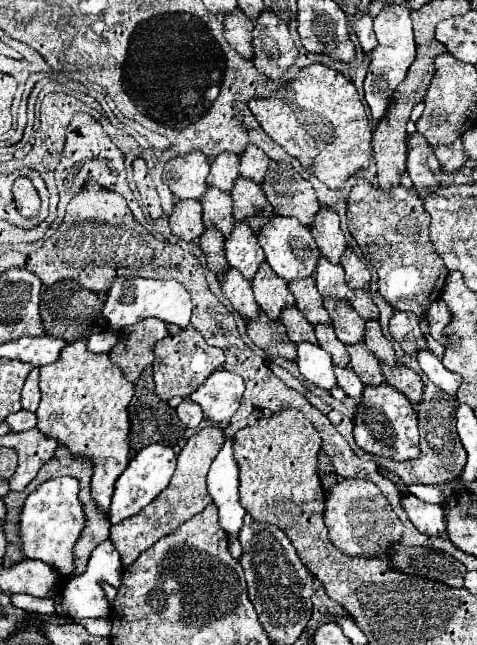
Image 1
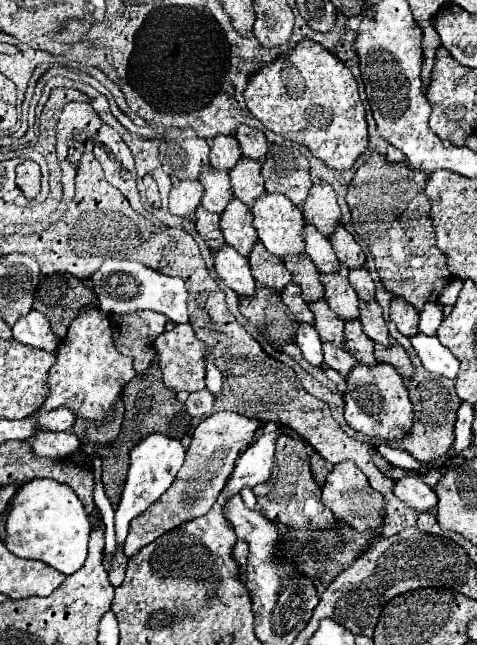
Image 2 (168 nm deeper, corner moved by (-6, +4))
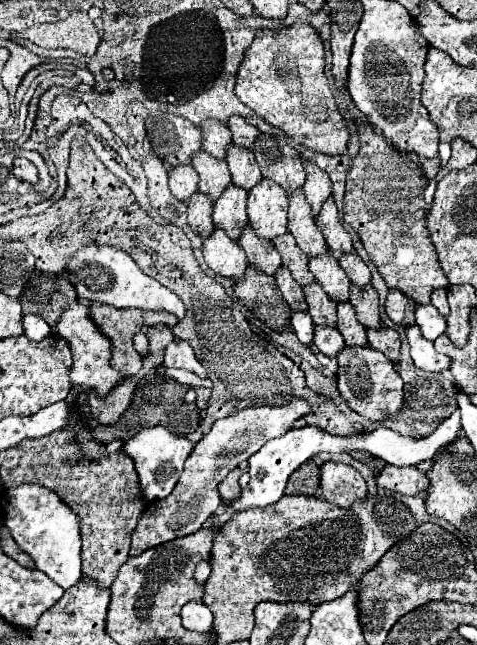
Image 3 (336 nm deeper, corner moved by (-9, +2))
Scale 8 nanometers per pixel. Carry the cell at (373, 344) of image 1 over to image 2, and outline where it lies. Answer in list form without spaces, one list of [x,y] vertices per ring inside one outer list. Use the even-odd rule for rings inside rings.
[[[360,301],[358,309],[360,309],[358,319],[364,327],[364,333],[376,343],[390,345],[392,339],[388,335],[388,327],[386,327],[386,321],[382,317],[382,307],[376,301]]]

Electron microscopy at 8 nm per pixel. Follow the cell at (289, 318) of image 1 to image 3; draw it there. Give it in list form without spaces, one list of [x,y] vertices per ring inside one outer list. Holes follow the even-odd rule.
[[[279,267],[275,281],[277,281],[277,287],[281,289],[285,301],[289,303],[289,307],[291,307],[293,311],[307,311],[307,303],[305,303],[303,289],[301,289],[301,285],[291,277],[291,273],[289,273],[285,267]]]

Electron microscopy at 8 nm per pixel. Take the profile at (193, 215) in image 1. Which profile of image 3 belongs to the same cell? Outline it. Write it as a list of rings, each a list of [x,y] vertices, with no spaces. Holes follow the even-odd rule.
[[[179,165],[169,171],[169,189],[179,201],[187,201],[193,193],[197,193],[199,177],[191,165]]]

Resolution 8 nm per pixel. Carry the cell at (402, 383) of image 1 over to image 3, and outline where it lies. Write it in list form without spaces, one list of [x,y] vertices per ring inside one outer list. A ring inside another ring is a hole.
[[[369,329],[367,331],[367,339],[369,339],[369,345],[377,351],[381,351],[385,357],[389,357],[393,363],[397,363],[399,355],[401,355],[401,343],[399,343],[399,333],[395,329]]]

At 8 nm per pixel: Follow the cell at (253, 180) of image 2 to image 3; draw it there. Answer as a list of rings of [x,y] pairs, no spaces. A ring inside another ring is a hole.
[[[231,145],[227,149],[227,165],[231,171],[233,185],[237,185],[245,191],[253,189],[253,185],[257,185],[263,179],[253,153],[239,145]]]

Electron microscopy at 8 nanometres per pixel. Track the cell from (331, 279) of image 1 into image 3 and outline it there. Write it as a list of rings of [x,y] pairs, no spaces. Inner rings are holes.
[[[301,189],[289,195],[289,231],[309,257],[321,257],[321,253],[329,253],[323,233],[317,229],[315,217]]]

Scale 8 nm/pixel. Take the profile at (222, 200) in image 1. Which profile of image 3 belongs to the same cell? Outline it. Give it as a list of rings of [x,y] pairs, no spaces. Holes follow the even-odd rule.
[[[201,151],[193,155],[193,167],[199,173],[199,191],[205,193],[211,201],[221,197],[221,193],[231,185],[229,167],[223,159],[215,159],[209,153]]]

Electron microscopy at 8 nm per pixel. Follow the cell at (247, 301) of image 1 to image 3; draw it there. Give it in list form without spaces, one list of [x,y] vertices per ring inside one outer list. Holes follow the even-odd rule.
[[[215,229],[211,237],[203,241],[203,257],[205,263],[217,273],[227,279],[239,281],[247,269],[245,251],[231,241],[221,229]]]

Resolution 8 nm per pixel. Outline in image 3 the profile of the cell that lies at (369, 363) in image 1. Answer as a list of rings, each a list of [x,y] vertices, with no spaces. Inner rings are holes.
[[[349,303],[337,305],[337,329],[343,335],[347,347],[369,347],[367,329],[357,321],[355,309]]]

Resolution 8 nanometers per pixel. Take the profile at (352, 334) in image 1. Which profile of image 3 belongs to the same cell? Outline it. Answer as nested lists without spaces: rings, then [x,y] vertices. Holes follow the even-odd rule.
[[[327,253],[323,257],[311,257],[309,271],[315,275],[315,281],[323,287],[329,299],[333,299],[335,303],[345,303],[349,299],[351,281],[333,255]]]

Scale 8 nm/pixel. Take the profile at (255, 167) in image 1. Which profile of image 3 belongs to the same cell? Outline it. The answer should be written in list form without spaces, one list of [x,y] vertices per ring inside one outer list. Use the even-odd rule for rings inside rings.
[[[233,115],[227,125],[229,125],[231,133],[233,133],[233,143],[235,143],[235,145],[241,145],[241,147],[245,147],[245,149],[251,149],[251,147],[253,147],[253,143],[257,141],[255,137],[259,135],[259,131],[257,131],[253,125],[249,125],[249,123],[247,123],[243,117],[239,117],[239,115]]]

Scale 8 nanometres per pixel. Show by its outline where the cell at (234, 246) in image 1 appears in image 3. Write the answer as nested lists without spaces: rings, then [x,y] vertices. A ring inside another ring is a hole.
[[[231,185],[213,205],[213,223],[217,229],[223,229],[233,241],[237,241],[249,225],[247,191]]]

